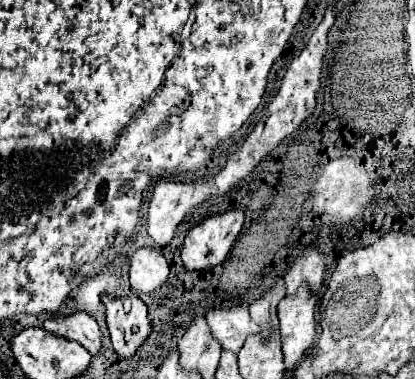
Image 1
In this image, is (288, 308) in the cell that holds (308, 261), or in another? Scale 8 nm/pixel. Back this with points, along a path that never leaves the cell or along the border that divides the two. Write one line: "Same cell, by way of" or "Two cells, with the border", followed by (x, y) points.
Two cells, with the border (286, 295), (293, 295), (304, 281), (307, 281), (311, 290), (316, 293)

